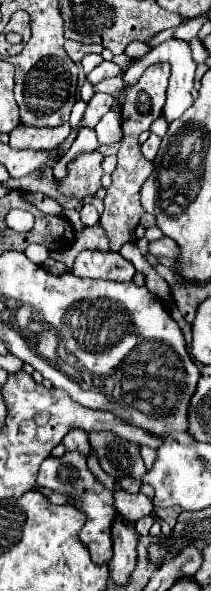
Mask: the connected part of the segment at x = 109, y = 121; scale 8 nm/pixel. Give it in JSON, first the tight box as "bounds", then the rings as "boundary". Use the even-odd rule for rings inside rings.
{"bounds":[95,112,121,142],"boundary":[[[107,112],[95,128],[99,142],[121,142],[121,126],[115,112]]]}

